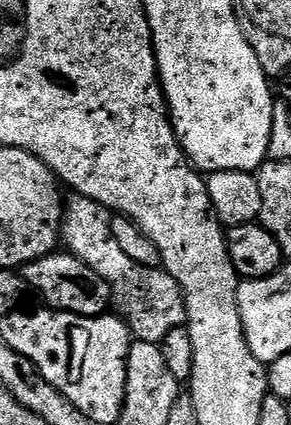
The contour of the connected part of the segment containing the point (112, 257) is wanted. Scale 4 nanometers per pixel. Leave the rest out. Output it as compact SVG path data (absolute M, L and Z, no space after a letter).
M80 195L70 196L65 210L63 241L68 252L91 267L113 290L112 304L138 341L164 341L171 331L182 328L187 321L185 291L164 268L143 267L119 247L113 237L114 214L99 203Z

